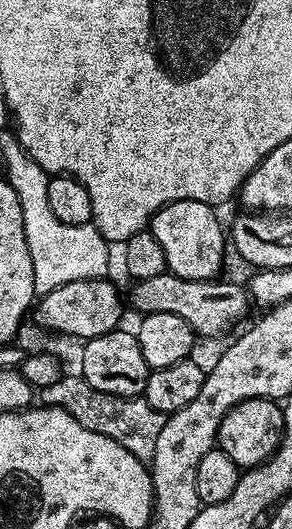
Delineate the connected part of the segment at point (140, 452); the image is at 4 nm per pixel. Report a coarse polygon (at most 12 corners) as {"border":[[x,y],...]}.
{"border":[[81,376],[37,391],[84,428],[149,464],[167,415],[145,397],[96,392]]}

